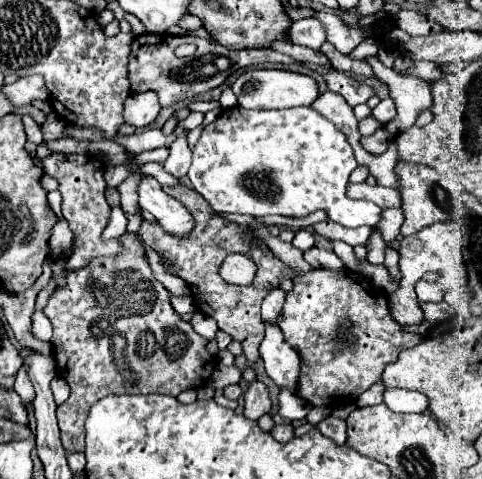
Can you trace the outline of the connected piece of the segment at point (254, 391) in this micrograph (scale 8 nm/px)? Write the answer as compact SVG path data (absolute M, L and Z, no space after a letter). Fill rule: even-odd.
M254 380L248 388L248 392L244 394L244 416L250 420L258 420L260 416L268 414L272 408L272 400L268 394L266 384L262 384L260 380Z

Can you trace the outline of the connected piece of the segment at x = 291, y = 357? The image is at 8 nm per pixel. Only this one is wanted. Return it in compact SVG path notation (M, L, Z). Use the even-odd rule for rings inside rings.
M266 324L266 336L260 344L260 356L266 366L266 374L280 386L298 390L300 356L290 348L282 336L282 330L274 324Z

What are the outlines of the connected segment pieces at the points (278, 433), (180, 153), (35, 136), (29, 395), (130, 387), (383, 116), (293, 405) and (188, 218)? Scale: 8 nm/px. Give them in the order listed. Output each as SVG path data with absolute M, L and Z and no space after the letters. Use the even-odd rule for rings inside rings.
M276 426L272 430L272 436L278 440L278 442L290 442L294 438L294 428L292 426Z
M176 126L174 130L176 140L170 144L170 156L164 162L166 170L176 176L176 178L184 178L188 168L190 168L190 158L192 158L192 150L188 148L188 130L182 126Z
M24 116L22 122L24 122L24 130L26 130L28 140L34 142L34 144L42 144L42 132L40 132L40 126L38 126L30 116Z
M22 368L22 370L18 372L18 376L16 376L14 390L16 390L16 392L18 392L18 396L22 398L22 404L24 404L26 412L32 412L32 410L30 410L30 406L32 406L32 400L34 400L34 388L32 388L30 378L28 378L28 374L26 374L26 370L24 370L24 368Z
M128 232L122 236L122 242L126 248L122 256L96 258L82 270L66 272L66 288L56 290L44 308L44 314L50 318L54 328L54 336L50 342L54 344L56 368L70 386L70 398L56 408L58 426L62 432L62 446L66 452L84 450L84 420L90 406L102 396L152 392L178 396L184 390L202 386L216 368L216 358L210 356L210 352L206 350L208 340L194 332L194 328L174 312L174 308L170 306L170 292L152 276L142 242L138 242L136 236ZM120 368L126 368L126 372L130 372L128 380L124 378Z
M386 98L382 100L374 110L372 110L372 116L380 122L380 124L386 124L388 120L392 120L396 116L396 108L394 108L394 100L392 98Z
M280 390L278 402L280 402L280 416L284 416L288 420L302 420L302 418L306 418L308 410L312 408L306 400L298 398L292 390Z
M142 178L138 192L140 192L140 208L156 216L156 220L166 230L166 234L178 238L190 236L194 228L192 214L182 202L168 196L154 178Z

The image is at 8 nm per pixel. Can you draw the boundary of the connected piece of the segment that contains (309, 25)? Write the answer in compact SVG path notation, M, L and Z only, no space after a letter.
M304 18L304 20L298 20L298 22L294 22L290 26L286 42L302 44L302 46L320 50L320 46L326 42L326 38L328 38L326 36L326 28L324 28L324 24L320 20Z

